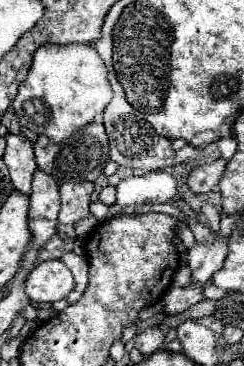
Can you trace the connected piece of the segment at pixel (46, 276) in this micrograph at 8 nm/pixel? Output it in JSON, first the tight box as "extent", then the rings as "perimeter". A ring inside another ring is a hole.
{"extent":[26,260,76,304],"perimeter":[[[46,260],[38,264],[26,280],[26,294],[32,304],[64,300],[74,288],[76,282],[72,272],[60,260]]]}

